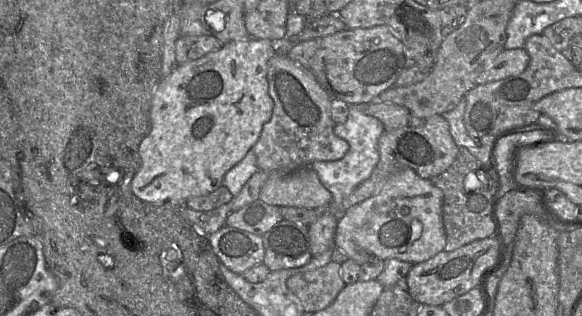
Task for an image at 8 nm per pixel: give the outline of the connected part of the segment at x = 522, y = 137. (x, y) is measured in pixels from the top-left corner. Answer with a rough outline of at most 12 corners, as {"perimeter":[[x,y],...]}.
{"perimeter":[[548,129],[507,132],[497,139],[491,165],[499,177],[497,199],[520,187],[511,172],[524,146],[555,139]]}

